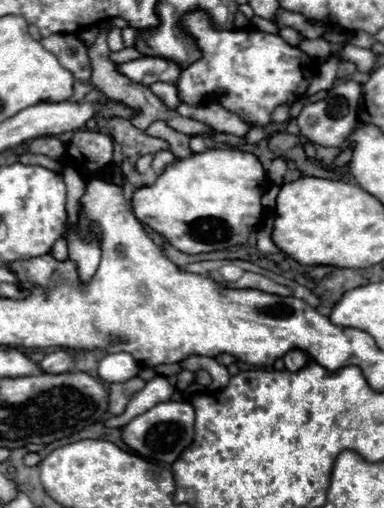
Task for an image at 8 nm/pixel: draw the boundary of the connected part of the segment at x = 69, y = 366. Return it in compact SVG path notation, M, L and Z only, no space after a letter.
M66 351L48 353L40 363L40 369L46 373L68 373L74 369L74 361Z

